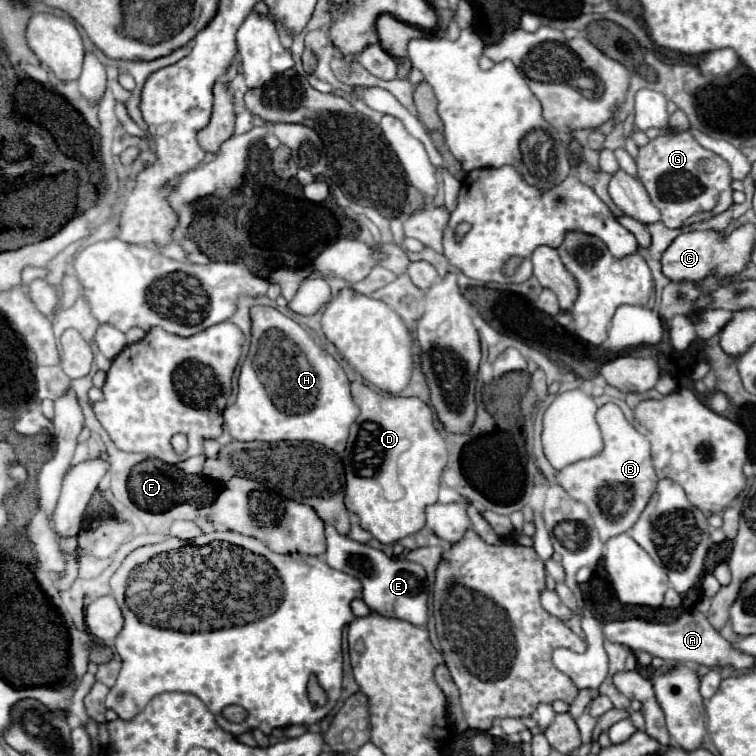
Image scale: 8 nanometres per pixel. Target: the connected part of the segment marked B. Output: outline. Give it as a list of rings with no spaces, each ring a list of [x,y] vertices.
[[[603,405],[597,411],[597,423],[605,441],[603,453],[561,469],[555,477],[555,483],[559,483],[573,499],[589,507],[601,541],[607,541],[609,537],[625,533],[635,525],[641,511],[649,503],[659,477],[651,465],[649,441],[637,433],[637,429],[623,417],[617,405]]]

